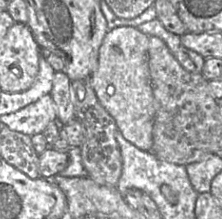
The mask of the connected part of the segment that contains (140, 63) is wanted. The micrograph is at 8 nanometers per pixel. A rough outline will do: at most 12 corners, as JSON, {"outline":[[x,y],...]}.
{"outline":[[105,35],[89,78],[122,136],[150,151],[149,36]]}

